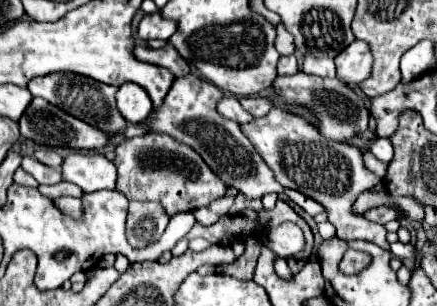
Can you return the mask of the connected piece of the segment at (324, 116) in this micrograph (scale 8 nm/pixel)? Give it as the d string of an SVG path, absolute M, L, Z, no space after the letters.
M297 73L291 77L277 77L273 83L275 91L283 97L283 103L289 107L295 105L305 105L315 111L319 117L319 131L331 141L349 141L353 135L363 133L367 129L369 121L369 111L363 103L363 99L349 89L345 83L339 79L323 79L317 75L307 75L307 73Z

